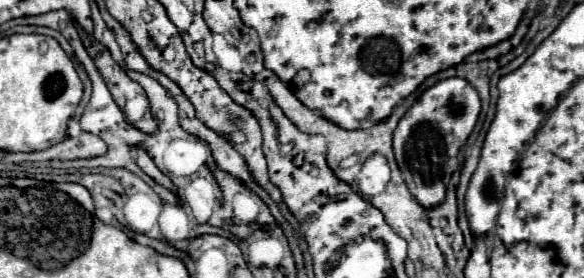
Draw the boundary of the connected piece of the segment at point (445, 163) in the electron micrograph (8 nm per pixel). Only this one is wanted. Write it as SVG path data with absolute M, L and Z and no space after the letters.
M451 77L429 87L401 117L395 129L395 159L411 195L421 207L435 209L445 201L451 175L459 167L459 149L473 133L479 113L481 99L475 87L461 77Z

